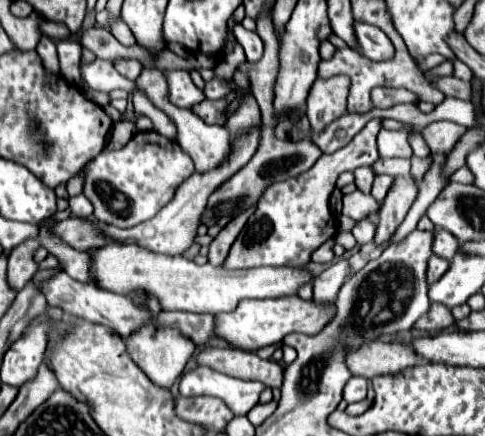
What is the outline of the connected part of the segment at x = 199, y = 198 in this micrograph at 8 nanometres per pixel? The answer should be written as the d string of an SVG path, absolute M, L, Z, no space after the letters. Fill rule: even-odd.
M260 129L258 131L248 131L248 135L240 137L240 139L234 139L234 153L232 153L232 159L228 159L228 163L220 165L216 171L210 171L210 173L204 173L204 175L198 175L198 173L192 173L188 179L184 179L184 183L176 189L174 193L174 199L162 207L160 213L156 213L156 217L136 225L136 227L130 227L130 229L118 229L114 225L106 225L106 223L100 223L96 221L96 217L84 217L86 221L92 221L92 225L96 225L100 231L104 231L106 235L110 237L116 237L116 239L136 239L140 247L146 247L150 251L156 251L156 253L168 253L168 255L180 255L182 251L186 251L194 237L196 237L196 229L198 229L198 223L200 223L200 215L206 207L206 201L210 197L210 193L222 185L230 175L234 175L240 167L244 167L250 157L254 155L256 147L258 147L258 139L260 139Z

